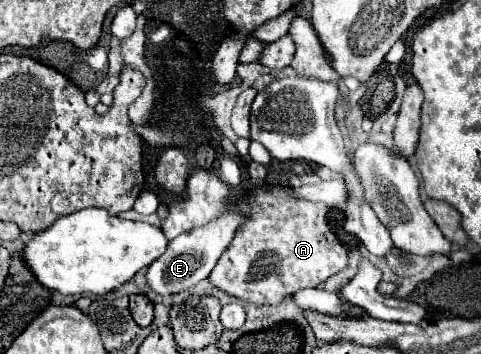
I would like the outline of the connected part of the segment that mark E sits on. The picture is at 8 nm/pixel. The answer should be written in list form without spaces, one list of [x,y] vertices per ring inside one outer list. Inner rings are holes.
[[[229,211],[221,219],[211,221],[203,227],[197,227],[197,229],[183,233],[183,235],[175,237],[173,241],[169,241],[167,251],[159,259],[155,259],[147,269],[147,275],[145,275],[147,287],[161,297],[169,297],[169,295],[187,291],[193,285],[197,285],[199,281],[207,279],[211,269],[215,267],[217,259],[221,257],[225,247],[231,243],[231,237],[233,237],[235,229],[241,225],[241,221],[243,221],[243,215]]]

